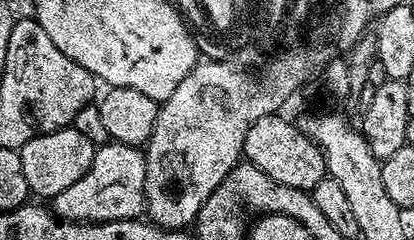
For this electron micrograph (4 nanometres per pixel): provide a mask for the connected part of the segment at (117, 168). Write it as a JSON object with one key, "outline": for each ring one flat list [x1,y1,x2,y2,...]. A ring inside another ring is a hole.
{"outline":[[107,143,95,148,92,167,72,187,49,198,55,217,79,223,133,221,143,216,146,208,146,158,141,148]]}

